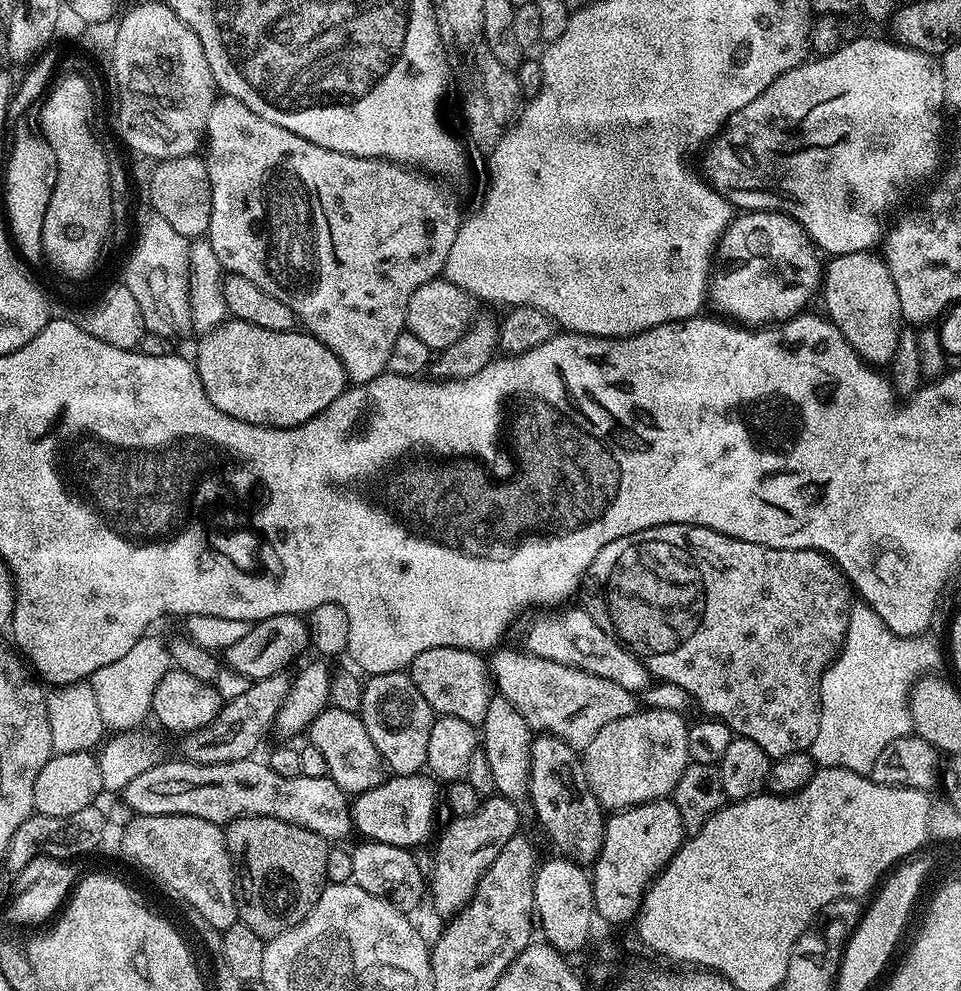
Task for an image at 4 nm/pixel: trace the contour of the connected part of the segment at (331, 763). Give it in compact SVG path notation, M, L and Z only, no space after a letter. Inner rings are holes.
M329 706L308 725L307 736L307 743L317 747L326 760L328 779L335 782L345 794L365 792L386 779L384 760L378 754L378 746L370 742L370 734L366 734L366 726L360 721L359 715Z

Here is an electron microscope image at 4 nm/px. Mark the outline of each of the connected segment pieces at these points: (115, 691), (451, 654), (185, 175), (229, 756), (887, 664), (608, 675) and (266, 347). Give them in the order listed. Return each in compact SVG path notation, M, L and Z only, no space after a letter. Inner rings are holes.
M146 634L117 662L99 667L90 677L94 696L98 703L104 726L112 732L126 731L139 727L149 717L154 690L158 682L171 671L170 652L164 639Z
M469 648L422 650L410 666L410 675L414 686L418 686L418 694L430 702L433 713L462 718L462 722L477 726L483 724L490 699L490 670L481 653L471 652Z
M193 154L161 160L155 167L152 177L148 180L148 200L153 208L151 211L170 222L170 226L174 226L178 234L189 238L203 237L210 226L212 209L207 163L199 155Z
M287 671L279 672L278 674L270 674L270 678L262 678L249 683L248 689L244 694L227 701L221 707L220 713L214 718L214 722L210 722L207 728L201 732L189 735L187 759L198 764L229 764L230 762L238 762L239 760L247 760L255 757L256 752L260 748L260 743L264 740L264 735L268 731L273 731L276 715L282 706L282 702L286 702L289 690L292 689L293 677Z
M856 602L848 609L848 625L836 659L829 664L820 679L820 733L811 746L812 759L820 768L845 768L861 774L871 773L878 754L898 738L913 731L910 697L912 688L923 676L929 675L940 664L942 648L931 640L931 635L895 636L886 622L874 614L868 604Z
M568 606L537 611L540 613L533 618L532 625L524 636L523 651L529 656L565 664L586 674L604 678L633 694L643 693L650 684L650 673L644 664L627 648L623 648L613 636L606 634L606 630L602 630L602 626L598 626L598 622L590 618L583 606L564 607Z
M230 318L207 333L200 342L200 349L194 355L194 367L202 378L208 401L218 406L222 414L230 414L230 418L260 424L263 428L293 428L305 424L326 410L330 402L337 400L349 383L339 358L323 342L304 330L262 330L262 326Z

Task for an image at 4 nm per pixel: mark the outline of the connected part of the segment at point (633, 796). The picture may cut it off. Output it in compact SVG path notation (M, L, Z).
M644 708L632 712L594 734L594 742L583 749L582 759L590 790L605 810L633 808L651 800L671 797L688 765L689 721L679 712Z

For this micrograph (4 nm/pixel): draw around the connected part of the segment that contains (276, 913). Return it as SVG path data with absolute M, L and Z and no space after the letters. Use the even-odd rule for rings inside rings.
M243 816L224 828L224 841L232 859L232 875L236 885L236 915L239 923L250 926L254 934L271 938L290 930L318 902L322 890L328 887L326 854L329 841L297 824L269 816Z

